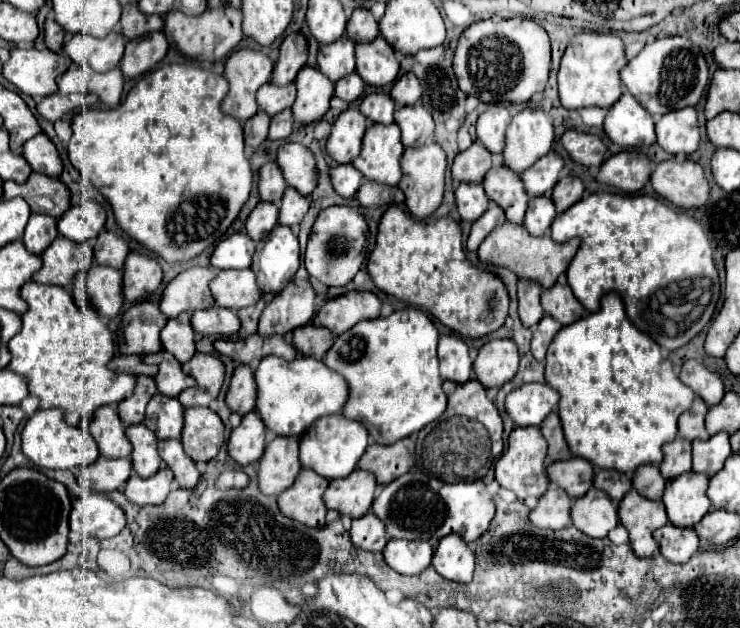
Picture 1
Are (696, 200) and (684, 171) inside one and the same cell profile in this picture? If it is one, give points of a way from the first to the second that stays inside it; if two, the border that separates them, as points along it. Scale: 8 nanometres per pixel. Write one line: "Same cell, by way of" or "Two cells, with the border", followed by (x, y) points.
Same cell, by way of (687, 187)

